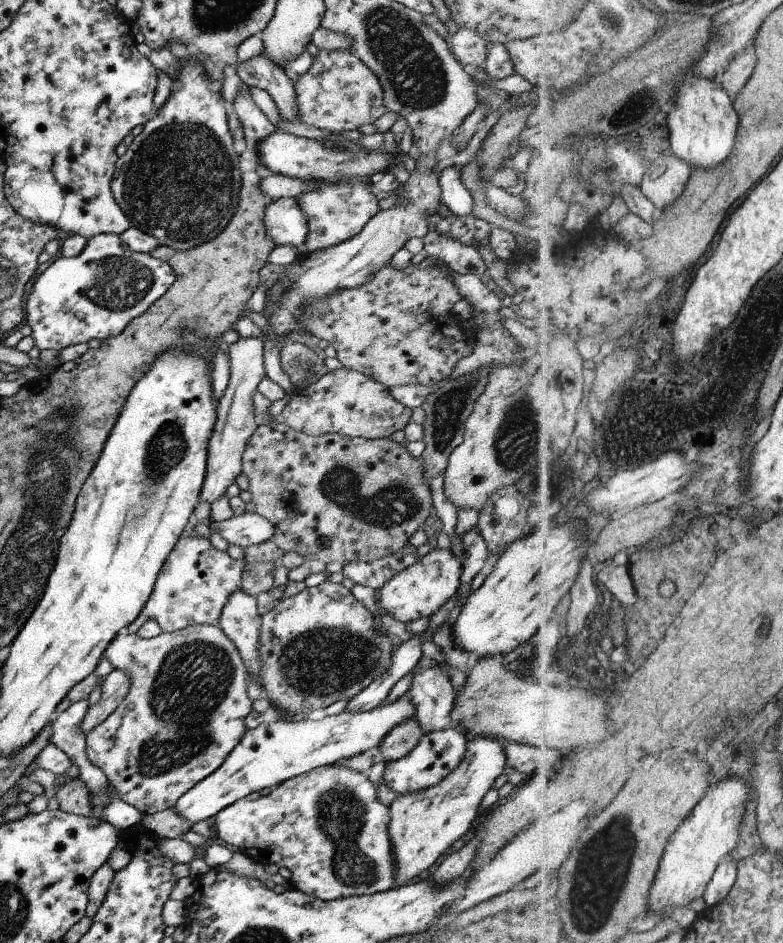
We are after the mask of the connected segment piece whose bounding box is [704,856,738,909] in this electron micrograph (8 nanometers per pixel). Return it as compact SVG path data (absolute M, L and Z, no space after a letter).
M725 857L715 871L710 885L704 894L708 908L714 909L731 894L738 877L738 861Z

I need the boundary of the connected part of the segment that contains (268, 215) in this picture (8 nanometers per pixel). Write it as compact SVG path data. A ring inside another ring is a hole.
M289 197L286 201L269 202L264 210L263 226L274 248L289 245L303 250L308 226L297 199Z

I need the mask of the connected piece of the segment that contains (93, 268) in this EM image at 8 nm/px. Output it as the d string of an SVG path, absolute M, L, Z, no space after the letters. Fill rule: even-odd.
M101 233L87 239L86 245L74 257L59 257L35 280L31 294L25 296L23 324L31 328L30 336L38 350L63 350L66 346L87 342L91 338L102 341L118 335L127 323L143 314L175 280L171 267L149 253L131 252L119 235Z

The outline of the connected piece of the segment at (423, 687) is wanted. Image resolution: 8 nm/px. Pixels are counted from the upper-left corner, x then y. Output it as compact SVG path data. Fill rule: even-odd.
M438 666L416 671L405 696L409 698L413 705L414 718L419 725L422 736L449 726L449 722L451 722L449 713L454 708L456 694L449 683L449 678L440 671Z

